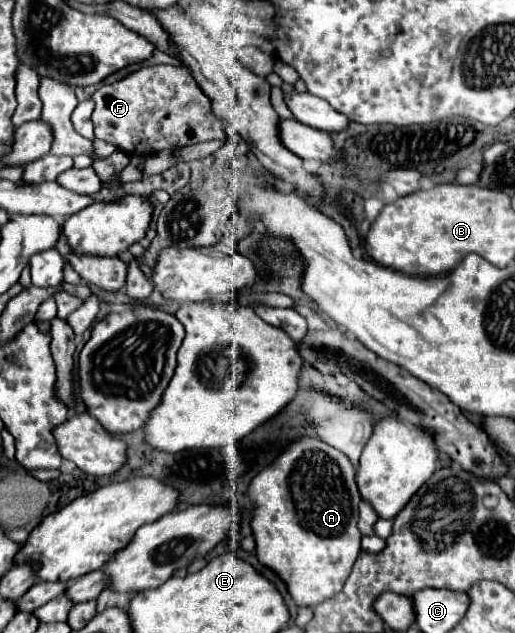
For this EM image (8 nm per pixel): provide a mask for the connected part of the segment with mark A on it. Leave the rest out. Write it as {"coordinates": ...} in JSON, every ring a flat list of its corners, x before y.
{"coordinates":[[300,435,292,439,292,443,288,443,288,447,284,447,284,451,250,481,246,495,254,503,250,527,256,539,256,555,260,563,274,569,286,581,292,599,300,607,314,607,316,603,322,603,342,591,344,581,360,553,362,537,356,527,360,491,350,459,316,437]]}

